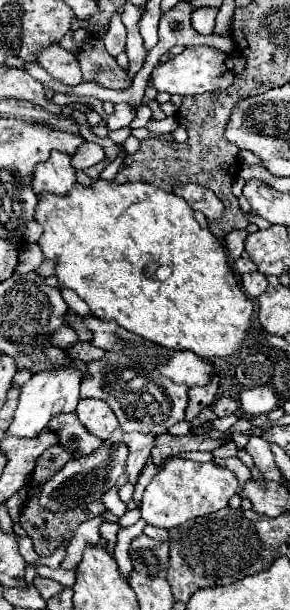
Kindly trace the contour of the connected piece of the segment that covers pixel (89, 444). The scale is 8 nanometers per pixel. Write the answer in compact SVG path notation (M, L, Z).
M76 413L56 415L50 419L48 427L50 427L50 431L56 431L58 443L64 443L64 447L68 447L72 451L74 459L92 455L92 451L96 451L96 447L100 447L100 443L102 443L100 439L96 439L92 433L88 433L82 427Z

